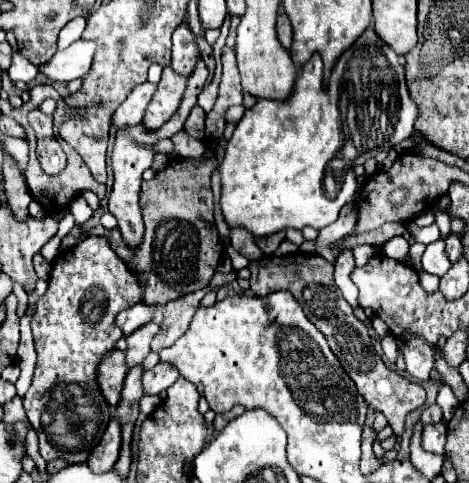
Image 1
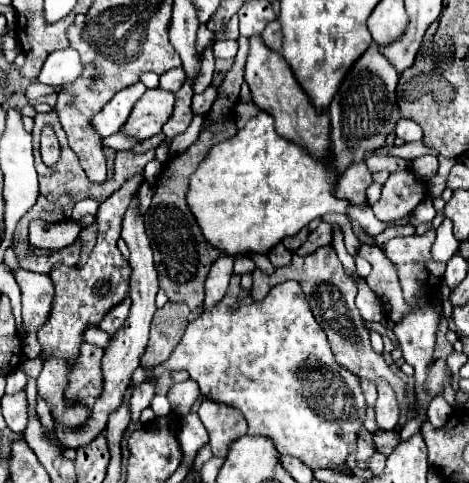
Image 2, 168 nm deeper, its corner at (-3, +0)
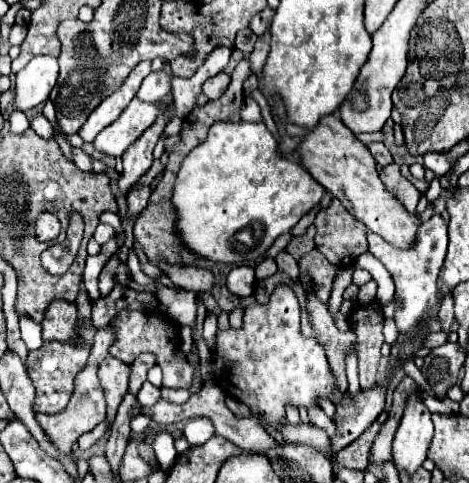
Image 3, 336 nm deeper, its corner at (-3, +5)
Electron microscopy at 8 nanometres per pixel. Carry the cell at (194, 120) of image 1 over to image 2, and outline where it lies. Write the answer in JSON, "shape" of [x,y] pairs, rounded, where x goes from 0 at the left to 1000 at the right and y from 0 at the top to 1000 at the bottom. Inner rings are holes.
{"shape":[[[446,178],[429,195],[412,195],[412,215],[407,215],[412,236],[441,236],[446,224],[454,219],[458,203],[463,203],[463,182],[458,178]]]}

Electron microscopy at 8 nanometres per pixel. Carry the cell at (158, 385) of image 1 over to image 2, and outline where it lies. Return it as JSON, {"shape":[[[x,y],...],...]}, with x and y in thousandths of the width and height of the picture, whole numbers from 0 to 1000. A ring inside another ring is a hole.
{"shape":[[[322,787],[322,791],[305,791],[305,795],[292,795],[284,816],[279,816],[279,870],[296,870],[296,857],[305,845],[313,845],[330,820],[330,795],[335,787]]]}

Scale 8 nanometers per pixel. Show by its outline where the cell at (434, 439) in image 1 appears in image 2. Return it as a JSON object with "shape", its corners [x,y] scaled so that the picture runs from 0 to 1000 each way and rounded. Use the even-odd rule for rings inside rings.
{"shape":[[[932,820],[932,824],[919,828],[919,841],[915,841],[915,849],[910,849],[910,870],[915,870],[928,886],[940,886],[940,882],[953,878],[962,853],[966,853],[966,845],[962,845],[940,820]]]}

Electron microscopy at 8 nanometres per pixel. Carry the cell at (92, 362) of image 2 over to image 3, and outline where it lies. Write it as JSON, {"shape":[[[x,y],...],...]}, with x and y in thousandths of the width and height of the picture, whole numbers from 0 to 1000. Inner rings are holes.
{"shape":[[[177,702],[168,714],[104,706],[104,710],[92,710],[79,727],[62,727],[53,760],[75,801],[79,826],[70,843],[79,843],[79,855],[126,855],[130,847],[143,843],[156,818],[156,785],[173,768],[173,760],[181,760],[186,739],[190,739],[190,714]]]}

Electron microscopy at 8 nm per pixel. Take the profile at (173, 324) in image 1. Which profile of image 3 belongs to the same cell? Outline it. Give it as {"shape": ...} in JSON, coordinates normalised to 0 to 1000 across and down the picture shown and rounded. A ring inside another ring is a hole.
{"shape":[[[296,735],[284,752],[279,752],[279,781],[275,781],[275,814],[292,818],[301,797],[313,789],[313,768],[330,756],[330,739],[326,735]]]}

